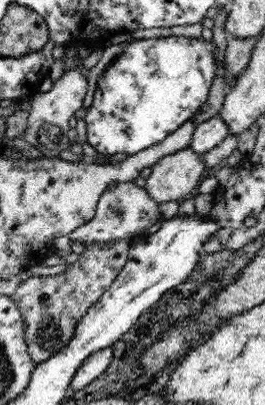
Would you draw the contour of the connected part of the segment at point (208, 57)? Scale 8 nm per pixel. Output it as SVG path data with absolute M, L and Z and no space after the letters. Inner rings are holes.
M168 36L148 39L134 39L123 44L123 50L111 61L97 78L93 101L83 115L87 123L87 141L95 151L109 157L117 153L134 155L159 142L192 121L201 113L207 102L211 84L217 76L221 76L228 86L234 86L238 78L245 72L232 74L226 70L223 60L215 55L215 43L203 37Z

